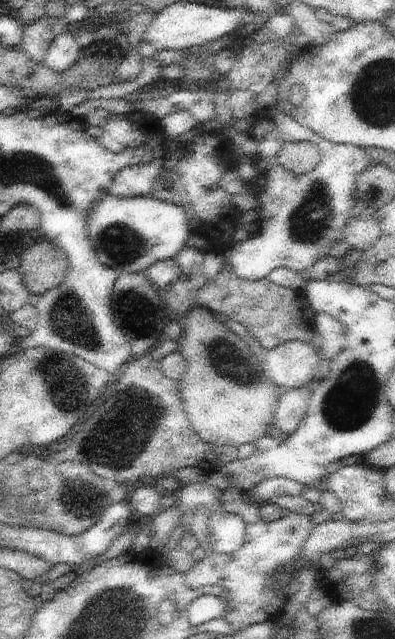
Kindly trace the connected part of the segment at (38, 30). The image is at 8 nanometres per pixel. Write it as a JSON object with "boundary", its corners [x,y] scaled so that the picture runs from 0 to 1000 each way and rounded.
{"boundary":[[[111,25],[111,28],[91,31],[86,38],[61,41],[61,56],[56,56],[56,66],[46,75],[56,75],[91,100],[111,103],[132,63],[152,53],[167,53],[172,50],[167,41],[172,41],[172,34],[162,34],[162,31]]]}

